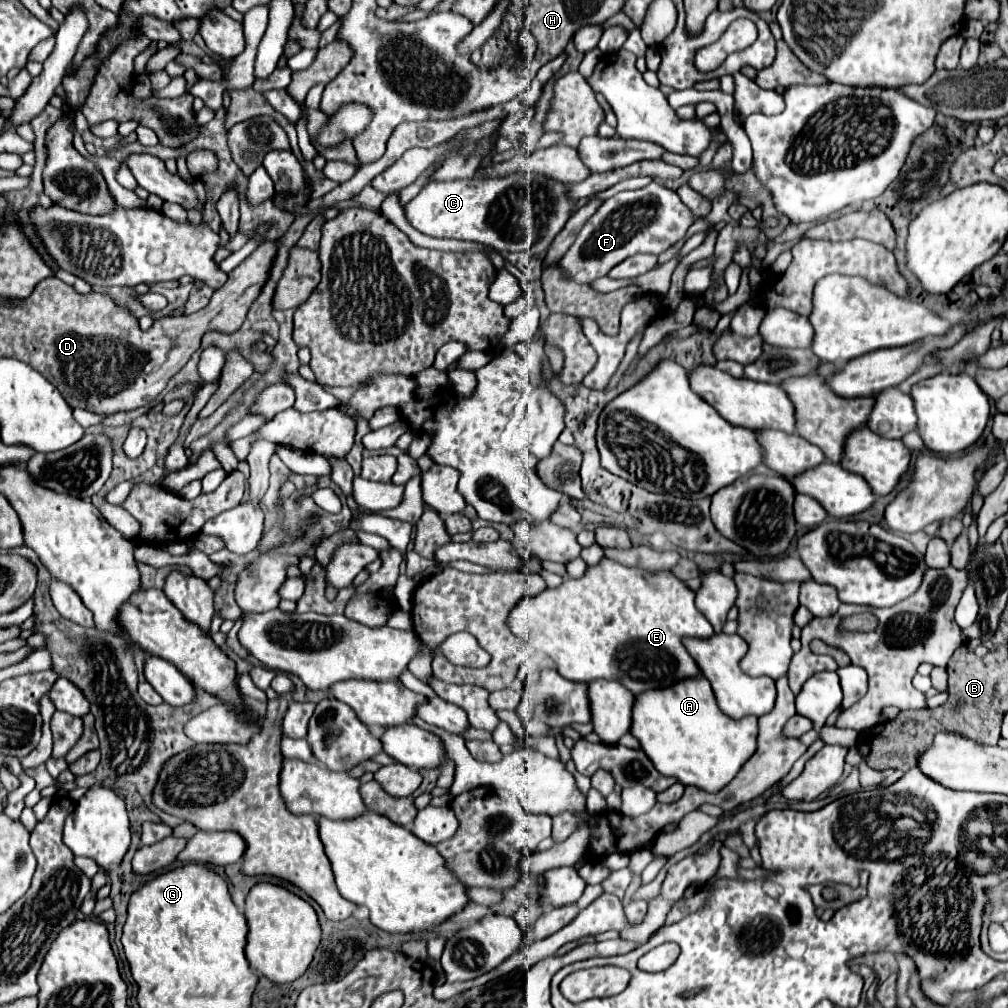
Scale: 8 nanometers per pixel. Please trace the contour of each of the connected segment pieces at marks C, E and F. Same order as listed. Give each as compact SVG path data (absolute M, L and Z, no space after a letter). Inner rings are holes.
M509 174L505 178L471 178L471 180L453 180L453 182L429 182L421 194L417 194L405 206L407 222L433 238L455 238L455 240L473 240L495 248L499 252L521 252L543 254L557 232L565 226L573 200L567 198L565 186L553 182L539 174Z
M603 558L597 566L587 568L585 576L579 580L565 580L557 588L547 588L537 596L523 598L509 616L509 628L517 634L517 628L527 630L527 642L545 652L555 664L557 672L573 682L593 682L593 680L617 680L635 696L655 688L673 686L679 680L701 676L699 666L693 662L691 654L683 646L683 638L711 638L713 626L695 606L695 592L673 576L671 572L647 574L639 568L627 568L619 562ZM521 618L523 626L517 626Z
M651 182L641 190L619 192L605 200L597 212L577 232L575 242L559 260L561 272L579 284L591 284L593 280L607 276L607 272L629 256L647 252L661 254L677 240L681 240L687 228L695 222L689 208L681 202L675 190L669 190L661 182Z

